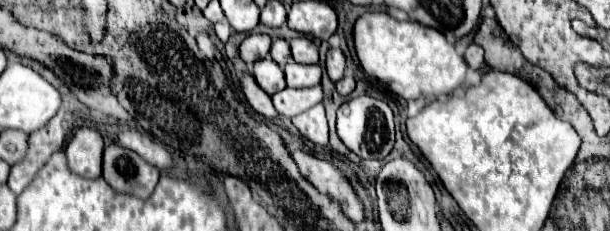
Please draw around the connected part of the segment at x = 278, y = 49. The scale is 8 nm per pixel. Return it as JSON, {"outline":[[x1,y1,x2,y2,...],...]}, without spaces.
{"outline":[[275,38,271,44,271,56,279,66,285,66,285,62,291,58,291,50,289,50,289,42,283,38]]}

